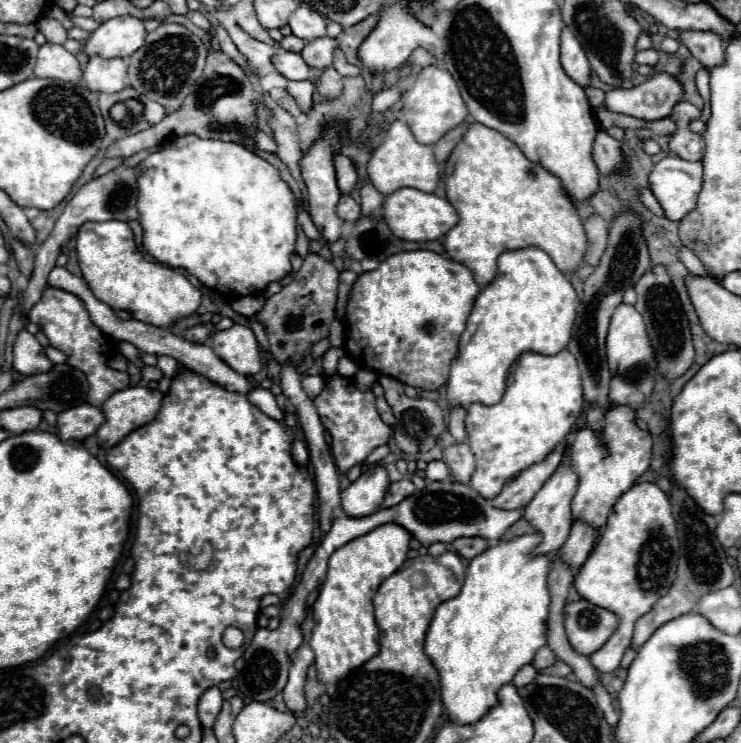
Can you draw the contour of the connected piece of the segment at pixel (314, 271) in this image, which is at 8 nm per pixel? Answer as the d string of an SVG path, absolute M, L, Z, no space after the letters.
M308 253L294 279L264 303L262 311L258 313L258 321L268 327L270 351L278 363L300 363L312 343L328 337L328 325L334 319L336 293L338 269L320 255Z

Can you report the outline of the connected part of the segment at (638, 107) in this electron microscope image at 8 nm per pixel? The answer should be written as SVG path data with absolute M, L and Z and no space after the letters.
M662 71L654 73L648 81L630 87L614 89L606 93L606 109L640 117L640 119L662 119L672 113L672 107L684 99L682 83Z

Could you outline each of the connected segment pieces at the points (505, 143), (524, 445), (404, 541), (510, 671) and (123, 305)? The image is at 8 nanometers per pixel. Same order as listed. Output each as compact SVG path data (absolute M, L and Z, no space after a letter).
M472 123L448 157L444 173L446 197L460 217L456 227L446 233L444 249L474 273L480 287L494 279L496 259L506 249L540 247L566 275L582 265L586 251L584 227L560 179L530 163L502 133Z
M568 349L556 355L540 355L532 351L522 353L518 361L510 367L510 381L502 401L490 407L482 403L472 403L468 407L466 431L470 449L476 457L476 471L470 483L496 483L496 495L498 495L508 479L516 477L528 465L542 461L556 447L556 443L560 443L570 433L582 407L584 401L582 401L580 369L576 367L576 359L572 359L572 353Z
M384 523L332 553L326 581L312 605L316 625L310 637L310 647L316 655L318 679L322 683L336 683L344 679L352 669L364 665L380 651L372 597L380 583L402 567L408 551L410 533L398 523Z
M526 533L518 539L492 545L482 555L476 555L466 571L462 591L454 599L444 601L434 613L426 633L424 653L438 669L444 711L452 723L468 725L480 721L498 703L500 687L510 683L520 667L532 663L536 651L546 645L546 617L550 603L546 579L550 571L550 559L544 555L530 555L538 543L538 533Z
M88 221L80 227L76 237L78 265L84 281L102 303L116 311L128 311L136 321L170 327L178 319L196 313L202 293L188 281L188 277L172 267L144 259L138 251L134 233L124 221Z

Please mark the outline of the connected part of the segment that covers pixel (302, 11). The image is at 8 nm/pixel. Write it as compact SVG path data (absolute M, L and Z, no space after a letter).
M298 7L292 15L290 15L290 29L296 37L304 39L304 41L312 41L318 37L326 35L326 21L324 17L310 9L310 7Z

